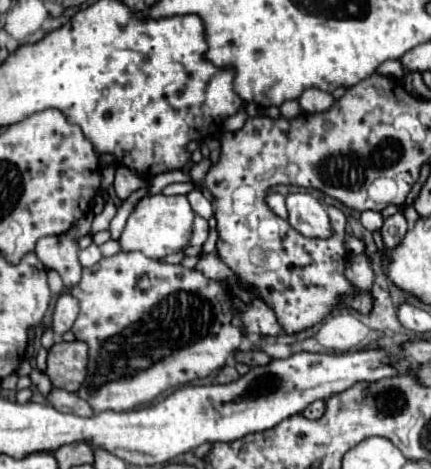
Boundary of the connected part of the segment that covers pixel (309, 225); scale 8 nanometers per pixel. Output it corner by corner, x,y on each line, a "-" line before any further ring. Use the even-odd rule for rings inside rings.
309,193
287,195
289,225
305,237
327,239
333,235
333,227
323,205

